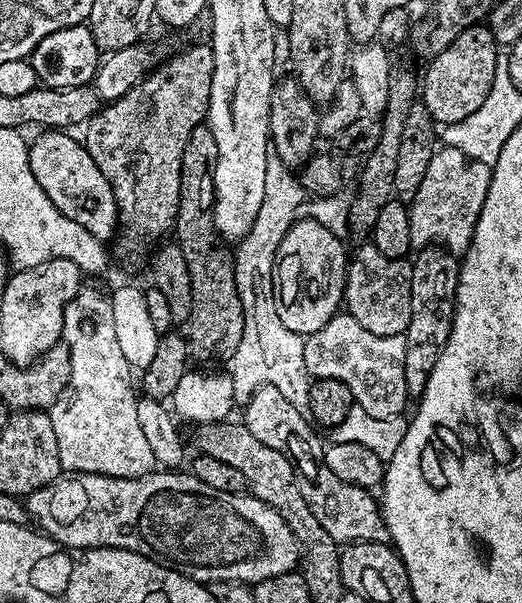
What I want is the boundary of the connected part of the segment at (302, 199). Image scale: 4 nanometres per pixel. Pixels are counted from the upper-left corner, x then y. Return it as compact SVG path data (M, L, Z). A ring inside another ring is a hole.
M282 161L279 169L265 163L264 198L257 211L253 227L238 244L233 264L235 283L241 299L245 326L237 351L230 354L227 371L233 381L236 404L244 405L262 385L273 385L282 394L289 395L292 387L304 386L307 372L304 361L302 334L291 331L281 323L274 274L281 241L289 227L301 220L313 220L341 239L349 235L348 213L350 198L339 194L327 198L312 195L302 187L300 178Z

